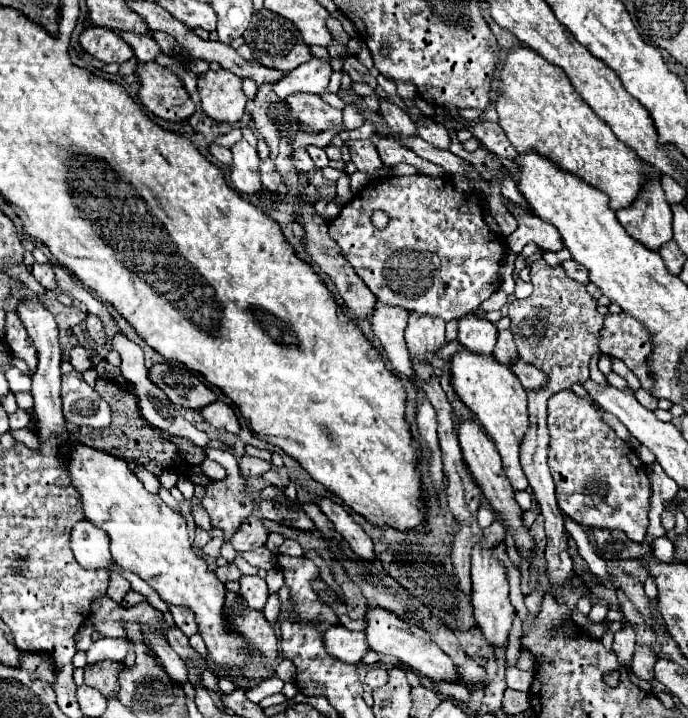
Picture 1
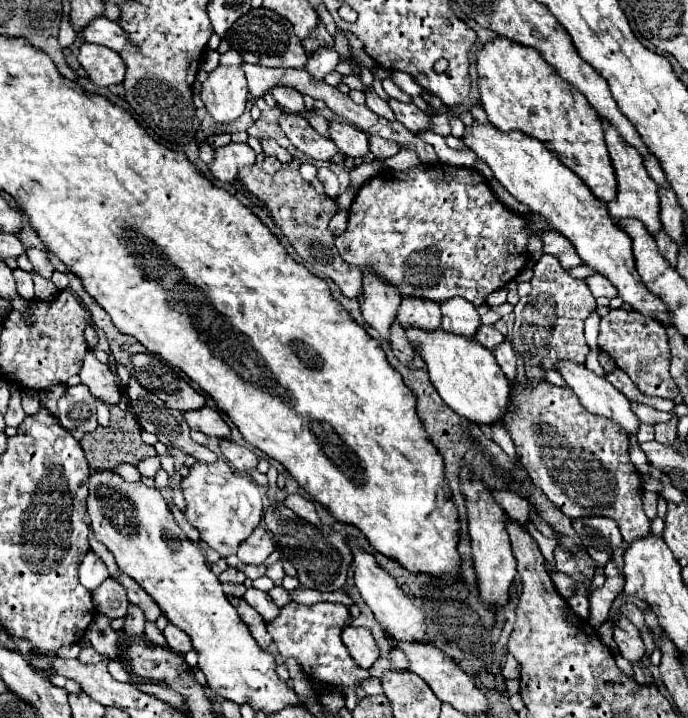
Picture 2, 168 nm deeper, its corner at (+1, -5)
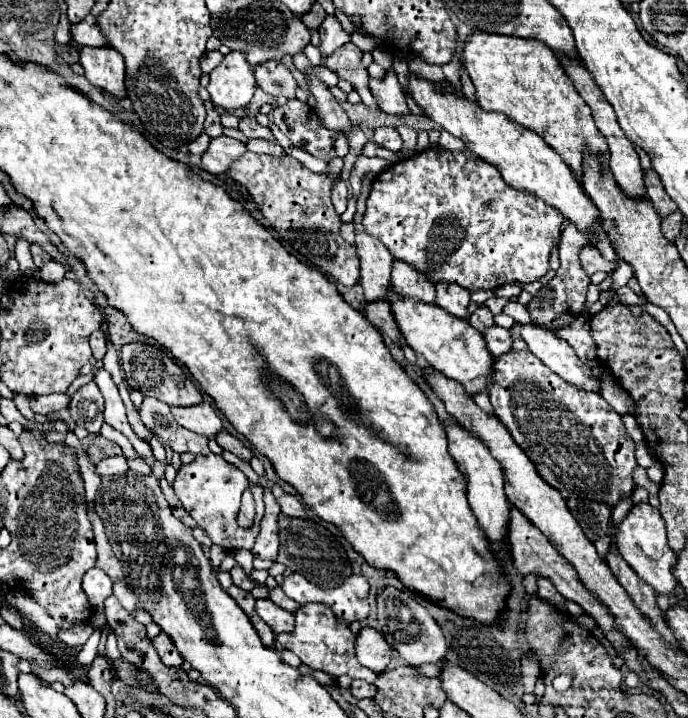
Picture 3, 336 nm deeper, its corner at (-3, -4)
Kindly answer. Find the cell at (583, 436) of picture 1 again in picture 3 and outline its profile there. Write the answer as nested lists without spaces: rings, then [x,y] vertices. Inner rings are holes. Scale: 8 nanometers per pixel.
[[[511,350],[503,358],[495,360],[493,372],[495,384],[489,390],[489,398],[495,408],[495,416],[509,428],[509,434],[535,464],[539,476],[557,488],[565,500],[571,496],[589,498],[615,508],[617,500],[633,496],[633,470],[637,468],[635,444],[625,430],[621,414],[617,414],[601,398],[601,394],[585,392],[565,382],[561,376],[541,364],[529,350]]]

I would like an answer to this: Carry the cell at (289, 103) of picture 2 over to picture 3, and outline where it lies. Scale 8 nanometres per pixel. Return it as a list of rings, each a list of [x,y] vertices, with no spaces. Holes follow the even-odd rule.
[[[269,60],[269,62],[259,64],[255,68],[255,78],[257,78],[257,84],[261,84],[263,92],[275,98],[285,98],[285,100],[295,98],[297,82],[283,62]]]

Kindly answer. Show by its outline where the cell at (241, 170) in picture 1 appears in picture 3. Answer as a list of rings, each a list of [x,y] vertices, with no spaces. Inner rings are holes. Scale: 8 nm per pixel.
[[[227,136],[213,138],[207,152],[201,158],[201,168],[209,174],[223,174],[229,170],[229,166],[245,152],[245,144]]]

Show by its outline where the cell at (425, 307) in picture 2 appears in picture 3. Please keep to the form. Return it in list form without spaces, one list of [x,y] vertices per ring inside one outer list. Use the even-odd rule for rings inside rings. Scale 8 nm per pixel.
[[[399,260],[393,262],[391,282],[395,292],[401,298],[417,298],[421,302],[435,304],[435,286],[423,274],[419,274],[415,268],[407,266],[405,262],[399,262]]]

